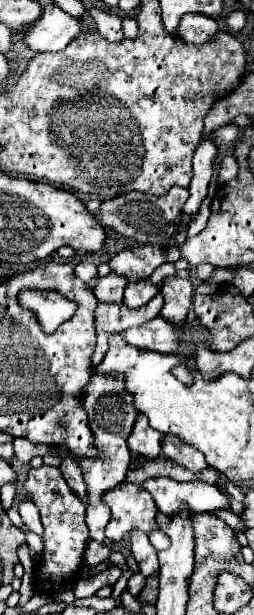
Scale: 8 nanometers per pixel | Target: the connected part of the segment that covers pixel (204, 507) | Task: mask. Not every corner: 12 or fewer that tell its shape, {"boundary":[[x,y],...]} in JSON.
{"boundary":[[143,481],[163,515],[183,503],[193,513],[229,509],[227,497],[203,481]]}

